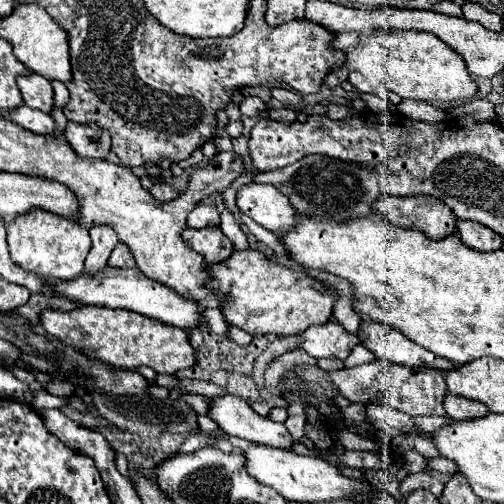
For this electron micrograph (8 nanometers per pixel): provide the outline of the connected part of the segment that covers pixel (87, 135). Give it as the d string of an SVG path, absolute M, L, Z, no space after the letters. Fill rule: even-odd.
M68 122L64 130L64 138L72 146L72 150L82 158L98 158L104 160L110 154L110 134L96 124L76 124Z

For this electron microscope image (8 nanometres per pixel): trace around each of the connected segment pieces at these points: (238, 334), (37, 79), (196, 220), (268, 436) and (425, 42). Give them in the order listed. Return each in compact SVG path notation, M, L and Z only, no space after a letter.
M229 325L228 336L241 346L247 346L253 338L249 333L232 325Z
M28 74L28 76L18 76L16 84L24 96L24 104L42 112L52 110L52 84L42 78L40 74Z
M198 204L198 206L190 212L186 224L188 224L190 228L216 228L216 226L220 226L220 216L218 216L216 206Z
M224 394L212 398L208 402L208 416L228 436L284 450L290 450L294 444L284 424L272 422L268 416L256 414L252 406L240 396Z
M380 28L374 30L366 40L356 47L349 47L347 50L348 70L351 72L362 72L364 76L376 78L380 84L384 84L390 92L398 94L400 98L412 98L412 100L424 100L424 102L464 102L476 94L476 84L474 78L468 74L464 68L464 60L456 56L440 38L428 34L428 32L406 32L406 30L390 30L390 28Z

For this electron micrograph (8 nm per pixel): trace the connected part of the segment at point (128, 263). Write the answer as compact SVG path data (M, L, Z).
M118 242L118 246L114 248L114 252L110 254L110 260L108 260L110 266L116 266L116 268L134 268L134 256L130 252L130 248L124 244L124 242Z

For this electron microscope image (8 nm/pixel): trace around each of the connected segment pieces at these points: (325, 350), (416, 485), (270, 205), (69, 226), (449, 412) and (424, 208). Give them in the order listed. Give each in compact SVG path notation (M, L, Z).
M328 322L322 326L308 328L302 332L302 348L316 360L320 358L336 358L346 360L358 338L338 322Z
M418 472L418 474L408 474L408 476L400 482L400 490L404 492L404 497L408 497L410 492L421 488L432 492L432 494L438 496L438 498L440 498L442 492L444 492L444 484L442 484L442 482L438 482L436 478L432 478L432 476L428 476L428 474L422 474L422 472Z
M248 184L240 188L236 204L246 216L278 236L296 228L296 210L270 184Z
M32 208L20 214L8 226L8 250L12 260L38 276L54 280L74 280L84 272L84 260L90 250L90 236L84 224L44 212L42 208Z
M450 392L444 398L444 410L446 410L446 416L452 420L470 420L470 418L482 418L488 414L488 408L484 404L478 404L476 400L462 398Z
M382 196L374 202L372 208L390 224L408 230L418 230L430 240L442 240L456 232L454 212L446 204L440 204L438 200L434 202L428 196Z

